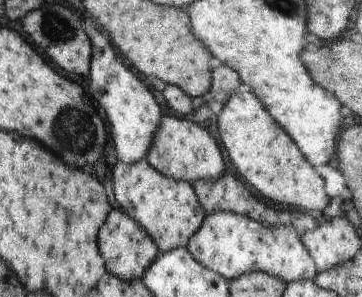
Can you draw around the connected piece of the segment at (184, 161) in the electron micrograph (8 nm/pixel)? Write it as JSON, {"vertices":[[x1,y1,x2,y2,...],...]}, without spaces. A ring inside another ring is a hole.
{"vertices":[[163,115,145,157,156,171,175,180,186,180,193,187,198,180,215,180,225,173,224,159,214,136,206,128,174,115]]}

